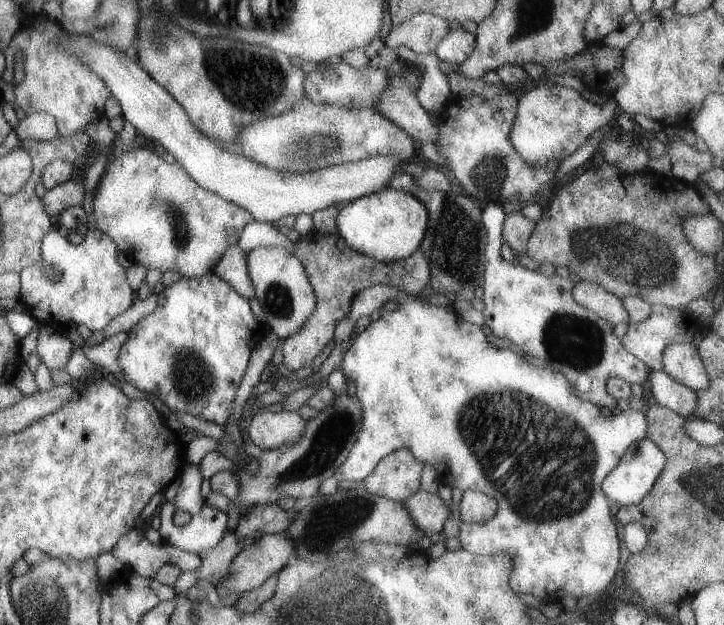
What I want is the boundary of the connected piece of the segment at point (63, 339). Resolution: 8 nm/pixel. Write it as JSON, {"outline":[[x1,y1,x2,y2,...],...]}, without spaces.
{"outline":[[48,325,38,326,36,345,35,352,51,372,64,370,72,354,73,344,66,336,61,335,61,331,55,331]]}

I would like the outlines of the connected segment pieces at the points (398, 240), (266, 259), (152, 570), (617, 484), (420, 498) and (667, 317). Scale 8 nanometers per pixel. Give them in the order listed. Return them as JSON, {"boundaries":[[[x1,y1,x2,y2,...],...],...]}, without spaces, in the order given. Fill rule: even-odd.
{"boundaries":[[[387,186,341,206,336,225,337,234,355,252,376,261,394,263,418,252,426,235,428,210,412,192]],[[260,246,246,254,248,277,254,284,255,296,266,313,265,330,278,340,286,340,306,326,316,308,316,296,304,266,291,251,282,246]],[[136,528,118,540,111,554,114,554,120,562,124,562,125,567,136,572,138,576,149,580,168,562,180,568,182,573,194,572,198,570,198,566,201,566,198,554,186,552,165,543,160,546,151,544,145,537,140,537]],[[642,438,632,445,616,464,616,468,602,480,601,490,615,509,638,505,654,487,658,476,665,468,665,463,665,455,662,450,650,438]],[[419,490,402,502,414,526,420,528,420,534,430,538,439,538,444,523,449,518,451,508,444,504,437,494]],[[651,306,650,316,644,322,629,324,626,334,622,336,622,347,628,353,642,360,650,372,663,369,663,354,672,344,690,343,696,333,696,321,687,313,676,308]]]}

